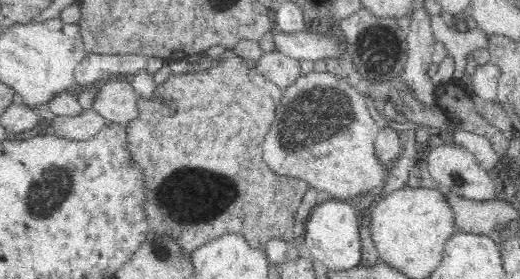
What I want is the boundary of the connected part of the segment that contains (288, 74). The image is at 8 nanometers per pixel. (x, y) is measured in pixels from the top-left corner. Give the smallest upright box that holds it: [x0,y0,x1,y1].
[256,49,303,89]

